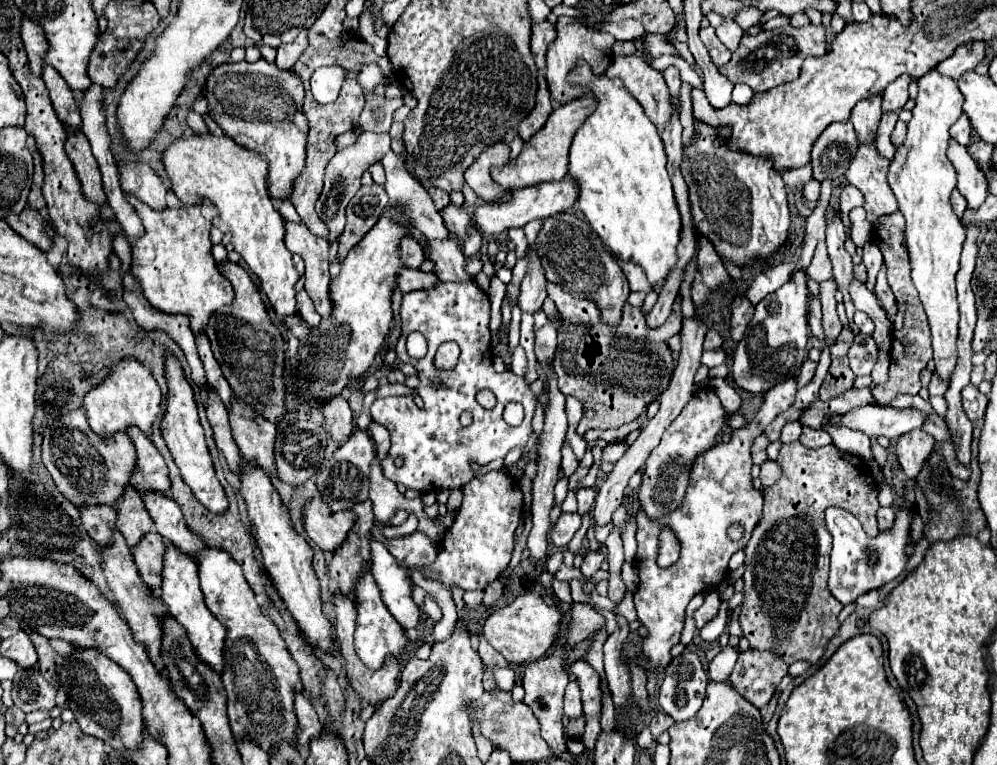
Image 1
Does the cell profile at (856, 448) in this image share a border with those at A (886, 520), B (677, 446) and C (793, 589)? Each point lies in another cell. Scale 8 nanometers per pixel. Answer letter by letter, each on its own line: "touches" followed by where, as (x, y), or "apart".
A: apart
B: apart
C: touches (849, 453)

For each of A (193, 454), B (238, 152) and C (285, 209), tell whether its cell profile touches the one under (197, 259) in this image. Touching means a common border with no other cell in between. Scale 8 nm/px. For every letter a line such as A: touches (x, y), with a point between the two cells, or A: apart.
A: apart
B: touches (211, 203)
C: apart

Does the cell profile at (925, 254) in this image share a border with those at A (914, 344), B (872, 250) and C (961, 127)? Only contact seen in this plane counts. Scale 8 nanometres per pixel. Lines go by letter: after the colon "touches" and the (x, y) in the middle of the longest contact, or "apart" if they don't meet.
A: touches (921, 303)
B: apart
C: touches (951, 125)

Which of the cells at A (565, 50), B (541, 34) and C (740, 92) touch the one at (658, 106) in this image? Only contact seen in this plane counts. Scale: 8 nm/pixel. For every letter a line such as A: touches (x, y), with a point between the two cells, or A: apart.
A: touches (608, 65)
B: apart
C: apart

